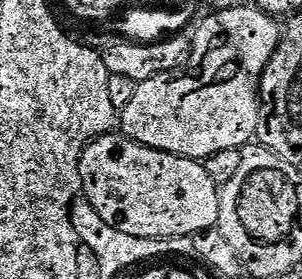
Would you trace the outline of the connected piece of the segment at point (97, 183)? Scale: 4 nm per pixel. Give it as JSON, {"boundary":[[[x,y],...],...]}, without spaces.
{"boundary":[[[124,134],[98,136],[81,156],[81,187],[84,199],[115,230],[140,240],[174,240],[180,236],[196,238],[217,228],[221,193],[200,160],[188,160],[170,152],[148,148]]]}

